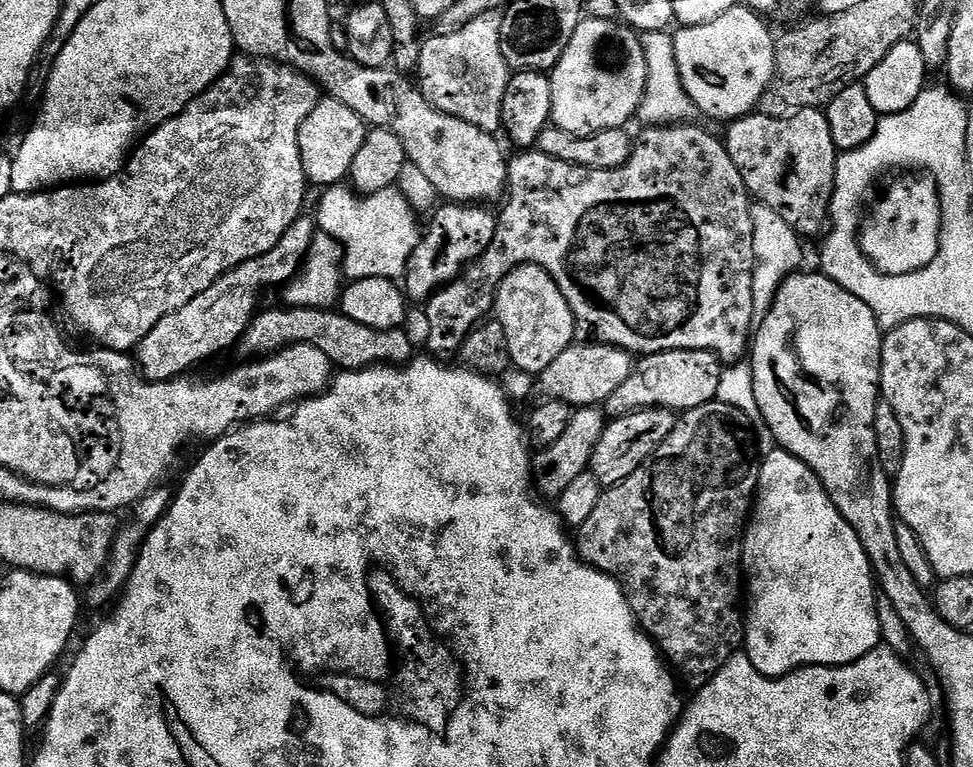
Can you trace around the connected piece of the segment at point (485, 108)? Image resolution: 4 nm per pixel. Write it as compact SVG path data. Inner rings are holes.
M503 11L478 14L466 26L455 28L452 32L440 32L423 41L420 45L420 62L417 68L418 87L420 92L442 114L450 114L454 118L462 118L462 122L470 122L470 126L478 126L489 130L496 130L502 124L502 102L506 98L506 86L510 69L506 58L502 58L502 30Z

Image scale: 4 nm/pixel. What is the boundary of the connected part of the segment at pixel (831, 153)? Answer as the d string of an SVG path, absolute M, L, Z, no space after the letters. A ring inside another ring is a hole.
M801 108L800 111L783 118L749 114L731 121L727 128L728 133L723 133L722 139L734 166L738 166L738 174L742 174L742 182L746 182L749 197L770 206L770 210L780 215L801 238L816 235L819 237L830 220L828 207L832 201L838 155L834 138L830 138L827 115L818 108Z

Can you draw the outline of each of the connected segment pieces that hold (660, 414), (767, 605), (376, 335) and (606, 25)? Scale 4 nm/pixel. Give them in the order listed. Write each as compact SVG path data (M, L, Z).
M644 408L641 412L631 412L625 416L617 416L609 419L604 425L602 438L598 440L598 446L594 448L590 470L598 482L604 488L612 488L620 484L638 466L642 466L670 438L674 430L678 416L671 408Z
M772 450L763 457L756 487L756 499L748 517L748 526L744 530L742 572L746 577L746 619L742 648L747 652L750 662L754 662L754 670L758 670L764 676L779 678L797 672L799 668L813 668L814 666L834 668L837 664L852 664L858 658L881 647L878 614L875 612L878 584L872 574L872 564L866 558L866 550L862 550L862 542L858 542L858 534L854 534L850 522L846 522L846 518L838 514L834 502L830 502L820 479L801 460L790 455L789 452Z
M268 308L257 311L250 326L242 334L238 352L244 358L263 358L286 350L295 344L309 344L322 350L333 366L340 370L359 370L377 366L403 366L413 359L412 340L404 328L374 330L354 322L343 311L327 308Z
M588 16L574 30L574 38L552 67L550 79L551 123L566 134L589 136L631 125L646 90L646 50L641 33L619 19Z

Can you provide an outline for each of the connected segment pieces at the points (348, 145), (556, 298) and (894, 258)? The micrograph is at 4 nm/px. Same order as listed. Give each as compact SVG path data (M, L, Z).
M321 98L306 114L302 126L298 130L298 150L302 158L302 170L305 181L309 185L336 186L349 179L352 163L362 150L362 142L368 139L369 129L364 119L350 106L342 106L342 102L331 98Z
M523 264L506 276L496 295L494 318L506 330L512 368L527 374L530 369L546 370L562 350L577 339L576 319L570 302L558 290L554 278L542 266Z
M904 174L884 192L884 197L872 208L872 213L863 217L860 226L860 248L864 257L878 270L891 276L910 274L914 270L922 270L938 254L940 245L940 227L942 226L942 210L940 195L936 193L936 184L927 174Z

